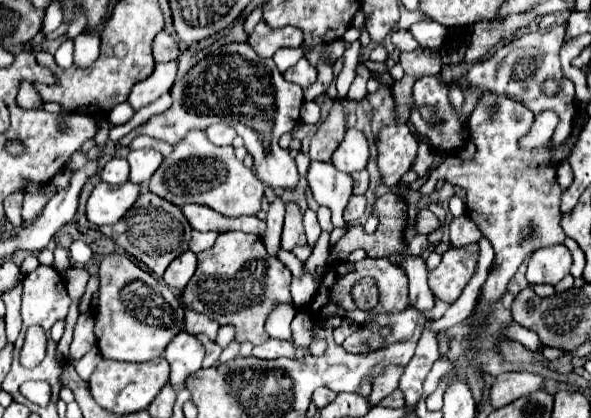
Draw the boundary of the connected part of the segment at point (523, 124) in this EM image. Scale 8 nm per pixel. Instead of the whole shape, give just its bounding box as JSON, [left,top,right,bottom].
[419,92,571,326]

